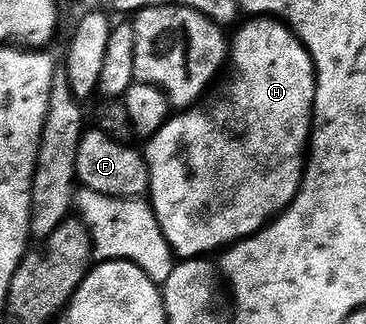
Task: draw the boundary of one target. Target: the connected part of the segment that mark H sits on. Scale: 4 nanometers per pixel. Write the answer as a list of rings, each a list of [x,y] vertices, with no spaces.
[[[275,17],[245,18],[235,28],[235,31],[236,36],[233,34],[230,39],[232,80],[228,83],[228,96],[225,97],[224,103],[220,103],[216,107],[215,101],[208,97],[199,105],[193,105],[173,114],[164,122],[162,129],[158,129],[158,133],[147,140],[146,143],[146,147],[148,147],[148,151],[146,150],[148,191],[150,192],[152,211],[158,217],[158,225],[162,225],[162,233],[172,247],[173,255],[181,260],[208,257],[213,254],[211,251],[216,251],[215,253],[223,252],[233,243],[256,235],[292,204],[304,180],[304,165],[312,138],[312,114],[314,113],[314,97],[316,96],[316,66],[314,61],[304,44],[301,43],[300,38],[293,33],[292,28]]]

